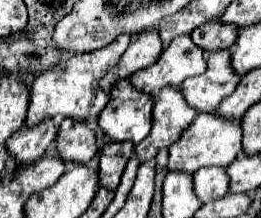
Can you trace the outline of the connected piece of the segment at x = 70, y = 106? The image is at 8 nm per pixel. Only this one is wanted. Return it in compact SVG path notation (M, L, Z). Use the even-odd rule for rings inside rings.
M119 35L111 45L103 49L67 57L59 61L53 69L37 75L29 85L29 111L27 111L25 127L31 129L45 119L63 119L63 117L69 117L73 121L83 121L83 123L97 119L109 101L109 93L105 93L99 87L99 81L109 69L113 69L113 65L119 63L129 43L131 43L131 37Z

